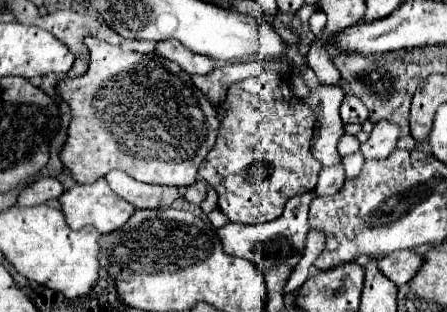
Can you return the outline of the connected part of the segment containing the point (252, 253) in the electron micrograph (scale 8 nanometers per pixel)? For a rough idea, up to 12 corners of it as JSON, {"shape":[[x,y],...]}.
{"shape":[[313,192],[291,198],[281,218],[219,228],[223,250],[257,264],[295,268],[305,252]]}

